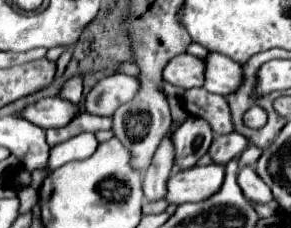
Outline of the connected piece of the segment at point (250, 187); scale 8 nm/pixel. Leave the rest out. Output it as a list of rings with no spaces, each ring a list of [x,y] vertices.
[[[243,165],[237,175],[237,183],[247,199],[255,203],[269,203],[273,199],[271,189],[261,181],[261,177],[255,173],[253,165]]]

